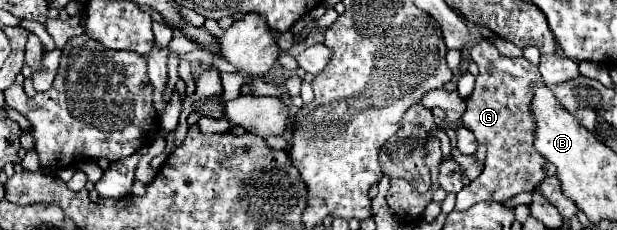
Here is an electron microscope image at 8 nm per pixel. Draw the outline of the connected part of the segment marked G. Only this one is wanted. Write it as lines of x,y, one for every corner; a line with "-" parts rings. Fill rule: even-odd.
486,39
474,43
474,49
470,51
470,55
478,63
480,73
476,77
476,87
472,95
466,99
468,109
462,121
476,135
478,143
484,143
488,147
488,153
486,153
486,161
484,161
486,167
482,175
456,195
456,211
466,211
468,207
480,201
506,203
508,199
512,199
522,191
534,191
534,187
542,179
556,174
555,166
550,165
534,149
536,123
530,109
532,97
534,97
532,85
544,83
538,67
524,57
520,59
502,57
498,49
-
488,191
498,191
498,193
488,193

